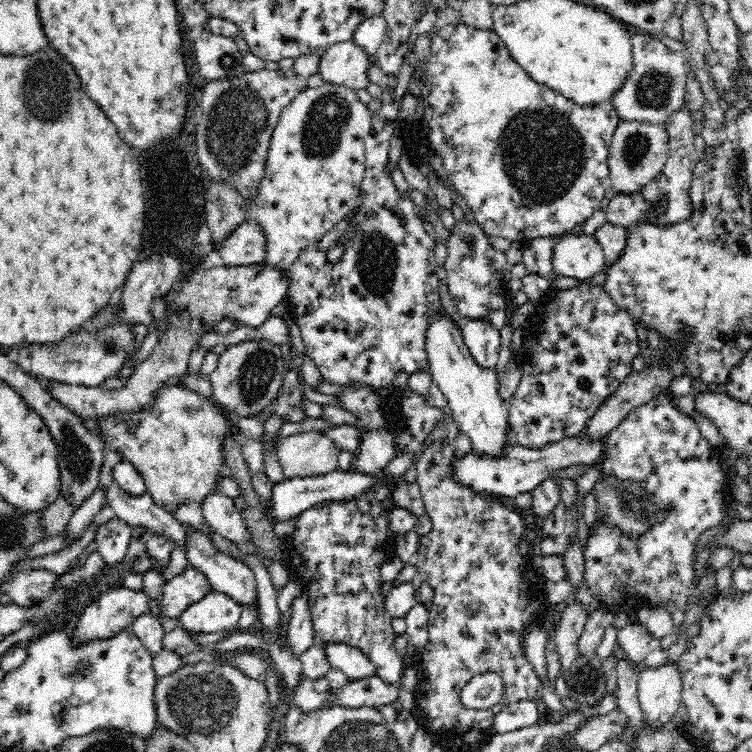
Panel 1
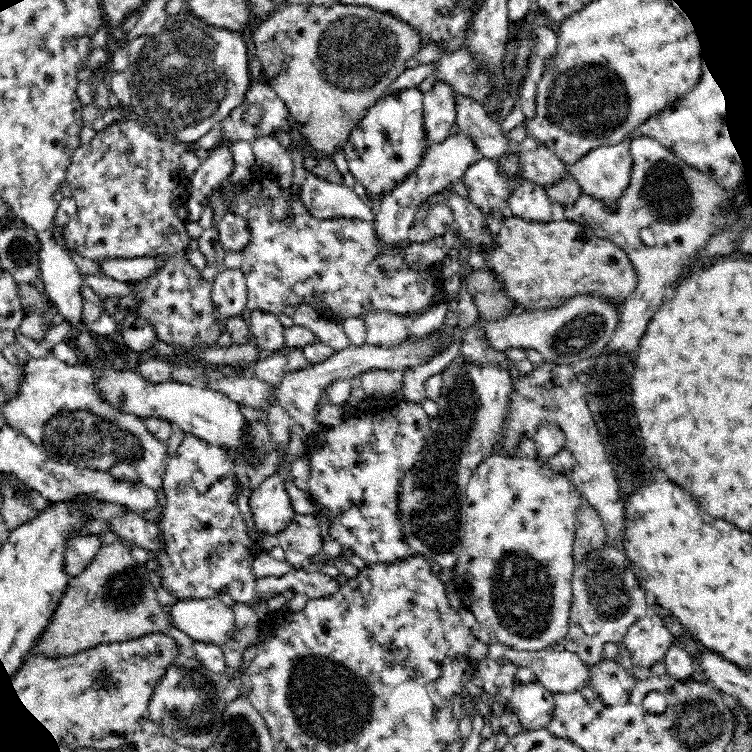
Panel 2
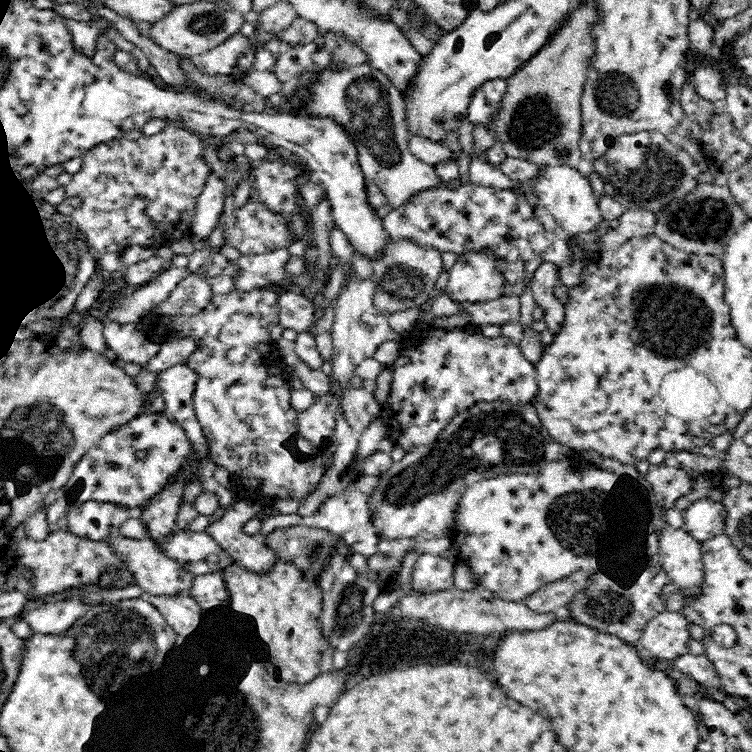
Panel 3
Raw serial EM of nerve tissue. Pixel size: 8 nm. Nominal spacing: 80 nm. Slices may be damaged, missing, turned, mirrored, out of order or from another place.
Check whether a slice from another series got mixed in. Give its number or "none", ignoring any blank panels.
none

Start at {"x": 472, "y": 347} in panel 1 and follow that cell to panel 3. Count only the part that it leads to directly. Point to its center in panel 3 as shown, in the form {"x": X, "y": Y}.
{"x": 474, "y": 278}

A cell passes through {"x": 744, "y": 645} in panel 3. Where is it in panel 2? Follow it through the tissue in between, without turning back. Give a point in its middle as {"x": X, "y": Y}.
{"x": 683, "y": 745}

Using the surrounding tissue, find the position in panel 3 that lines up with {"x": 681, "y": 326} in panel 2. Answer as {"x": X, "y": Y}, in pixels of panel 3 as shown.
{"x": 353, "y": 718}

